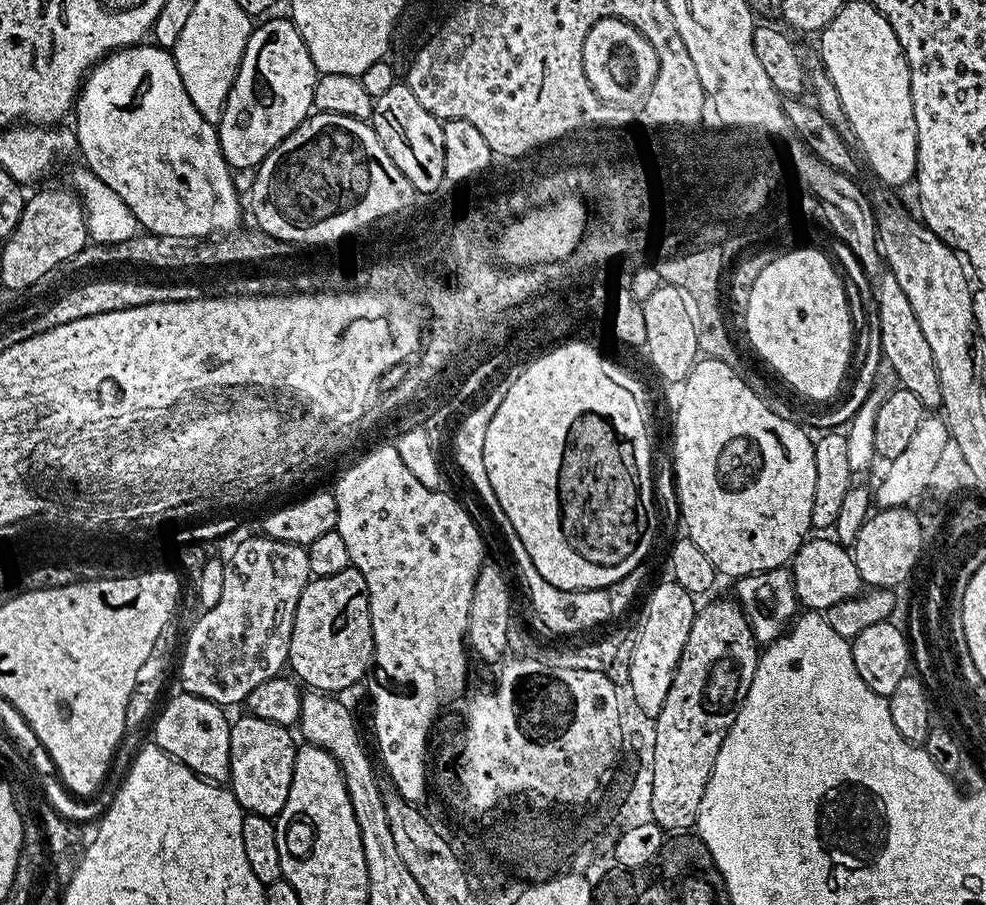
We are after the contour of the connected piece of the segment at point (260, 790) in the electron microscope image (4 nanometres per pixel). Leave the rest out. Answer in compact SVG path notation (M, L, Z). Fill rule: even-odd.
M241 714L231 721L230 730L230 790L240 803L245 813L254 816L275 818L280 815L282 806L286 806L286 794L290 794L290 782L294 778L294 758L298 747L297 741L292 741L292 732L278 726L274 722L266 722L266 718L258 718Z

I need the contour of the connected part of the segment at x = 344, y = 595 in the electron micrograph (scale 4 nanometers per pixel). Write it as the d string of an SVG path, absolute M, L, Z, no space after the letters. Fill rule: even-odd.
M349 566L338 574L309 579L308 585L304 587L298 598L298 610L294 614L288 664L296 671L295 679L301 685L308 684L304 686L325 694L344 694L340 692L354 687L367 672L369 675L374 664L370 602L366 578L357 568Z

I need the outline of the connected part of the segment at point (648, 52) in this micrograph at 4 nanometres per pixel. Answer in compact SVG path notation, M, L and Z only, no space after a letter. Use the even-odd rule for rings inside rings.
M613 16L594 22L594 26L586 34L586 42L582 46L582 66L594 94L605 104L628 106L632 96L647 97L652 91L656 74L660 69L660 59L654 54L654 46L646 42L646 38L624 20Z

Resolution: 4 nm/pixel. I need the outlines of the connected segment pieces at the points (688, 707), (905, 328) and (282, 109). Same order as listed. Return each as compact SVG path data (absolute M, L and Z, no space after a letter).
M735 599L712 600L705 608L701 607L697 611L690 626L690 638L686 638L682 658L678 658L676 673L670 682L670 694L666 694L666 702L654 718L656 725L654 725L654 780L651 805L653 821L659 828L684 830L680 828L691 829L695 825L702 806L702 798L706 794L706 786L710 782L710 774L714 770L714 762L718 758L718 750L734 726L736 711L744 703L750 690L750 682L754 682L760 653L755 634L752 633L751 622Z
M881 271L876 284L876 300L878 302L878 314L876 324L878 327L878 343L881 347L883 359L894 370L903 388L917 394L925 409L936 410L941 407L940 387L938 386L937 368L934 366L933 354L926 338L923 337L922 328L918 324L918 318L911 309L910 302L906 299L906 293L902 286L898 286L898 278L890 271Z
M291 19L268 20L265 24L257 23L253 27L230 94L223 97L224 113L218 119L220 149L229 168L255 169L301 122L308 119L314 108L312 99L317 79L318 73L310 58L310 50L306 50L306 42Z

